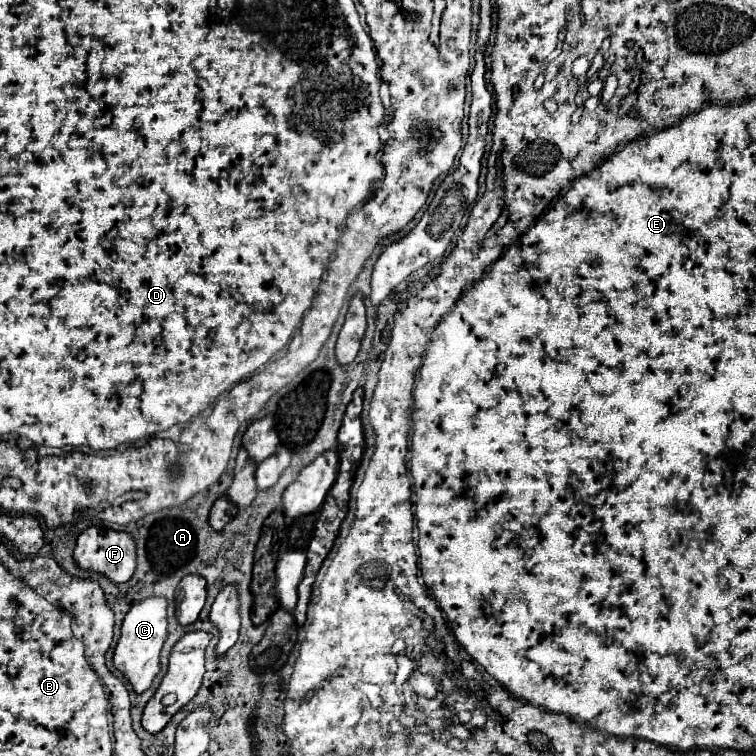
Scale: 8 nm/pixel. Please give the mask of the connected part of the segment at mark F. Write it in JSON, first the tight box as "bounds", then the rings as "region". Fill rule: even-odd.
{"bounds":[75,527,135,583],"region":[[[89,527],[77,537],[75,545],[75,563],[79,569],[95,571],[105,575],[111,583],[127,583],[135,573],[135,543],[127,533],[119,533],[105,527]]]}

